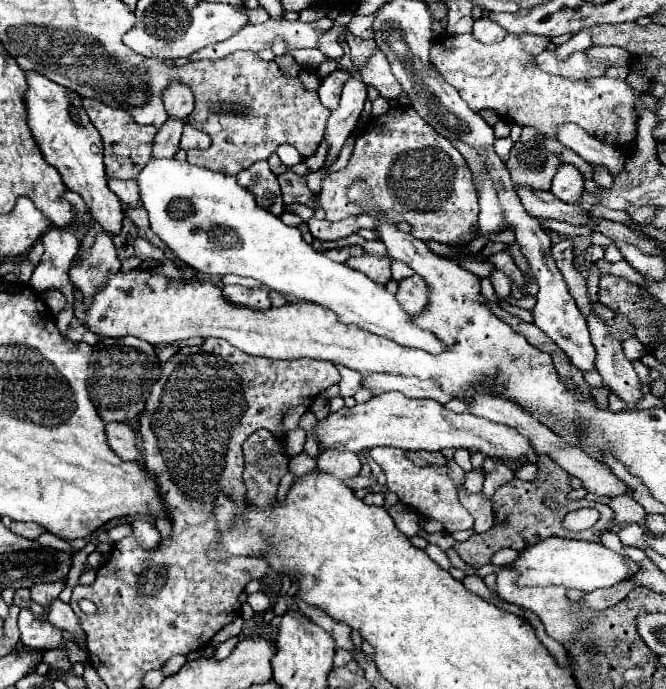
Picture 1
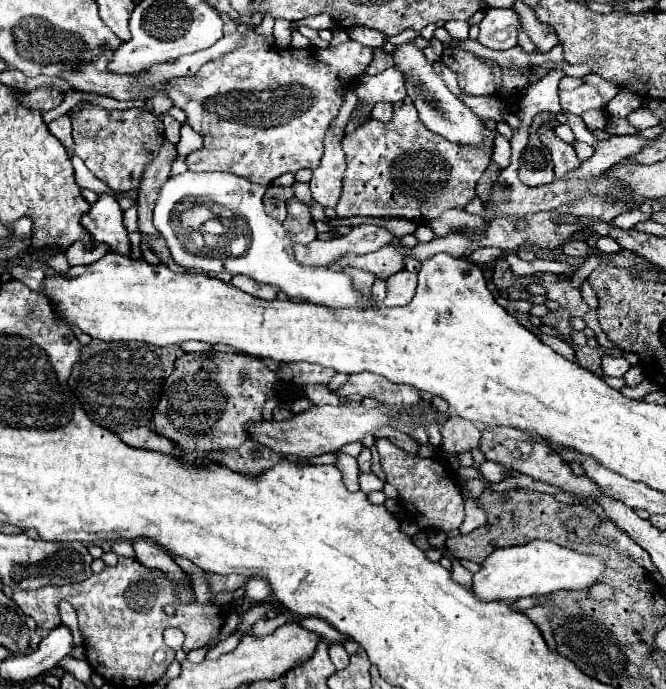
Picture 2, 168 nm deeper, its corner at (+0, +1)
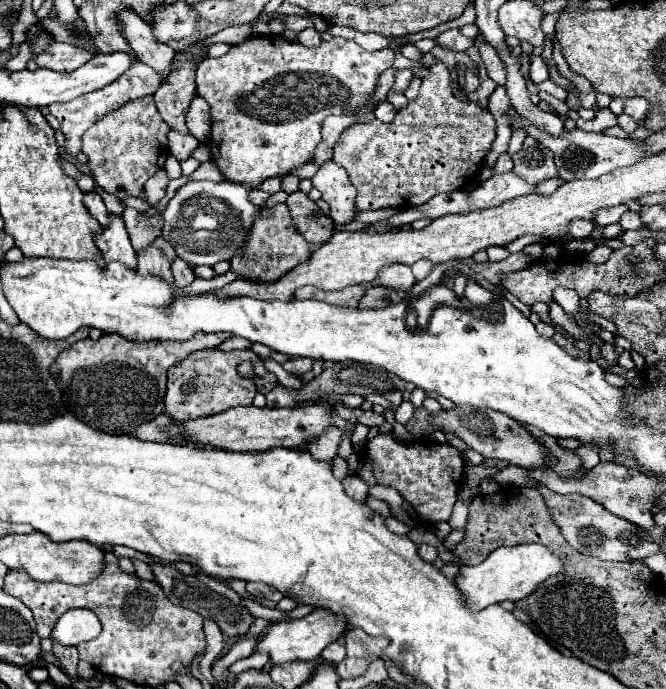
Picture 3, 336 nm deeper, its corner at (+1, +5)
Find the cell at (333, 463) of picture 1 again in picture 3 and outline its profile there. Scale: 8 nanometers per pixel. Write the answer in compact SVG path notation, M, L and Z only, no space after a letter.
M347 477L347 479L343 479L343 487L345 487L345 493L351 499L355 499L359 503L367 501L367 489L369 489L369 485L365 481L361 481L359 477Z

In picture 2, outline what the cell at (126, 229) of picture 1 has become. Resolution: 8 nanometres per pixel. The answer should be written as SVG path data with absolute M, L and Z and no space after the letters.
M136 205L130 207L128 211L124 211L124 227L128 229L128 233L138 231L138 217L136 217Z

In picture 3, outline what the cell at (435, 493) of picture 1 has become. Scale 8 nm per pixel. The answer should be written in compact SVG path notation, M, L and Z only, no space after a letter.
M375 435L365 445L365 463L371 463L377 483L397 489L399 495L415 507L423 521L449 521L457 493L464 484L464 460L455 447L447 443L418 442L407 445L389 435Z

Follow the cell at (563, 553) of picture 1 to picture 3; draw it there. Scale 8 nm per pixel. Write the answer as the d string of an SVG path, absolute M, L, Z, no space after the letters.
M525 543L517 547L501 547L495 549L481 565L461 565L459 573L455 577L455 585L461 591L467 607L471 611L481 611L489 605L503 603L503 601L519 601L531 595L537 587L537 583L545 581L547 577L561 571L561 559L553 555L547 547L539 543Z

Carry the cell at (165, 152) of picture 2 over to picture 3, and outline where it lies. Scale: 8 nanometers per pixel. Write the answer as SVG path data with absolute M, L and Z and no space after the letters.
M149 245L143 253L137 255L139 257L139 267L137 271L141 275L153 275L153 277L159 277L159 279L165 279L169 283L173 283L173 275L171 275L171 267L169 267L169 261L167 257L153 245Z

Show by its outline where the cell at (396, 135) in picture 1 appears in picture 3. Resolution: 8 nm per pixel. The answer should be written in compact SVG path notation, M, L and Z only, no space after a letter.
M435 63L429 71L431 73L423 79L417 99L409 101L409 105L401 109L391 123L381 123L379 119L375 119L371 123L351 125L341 133L339 141L335 143L333 161L347 171L351 183L359 191L357 209L405 209L413 205L423 205L437 193L449 193L465 187L465 183L475 177L479 167L483 165L483 159L491 149L491 143L495 141L493 115L475 103L461 103L453 97L447 65Z

